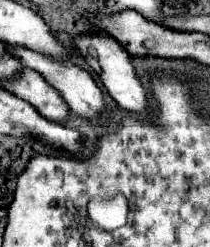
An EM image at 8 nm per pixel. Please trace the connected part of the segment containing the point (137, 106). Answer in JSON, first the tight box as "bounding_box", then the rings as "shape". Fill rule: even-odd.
{"bounding_box":[74,35,150,113],"shape":[[[82,35],[78,39],[74,39],[74,45],[78,47],[78,51],[86,57],[88,65],[100,75],[104,87],[108,89],[110,97],[122,107],[128,109],[130,113],[142,113],[148,111],[150,103],[148,103],[148,95],[146,89],[142,85],[142,81],[136,75],[136,69],[130,61],[130,55],[126,53],[126,49],[120,47],[118,41],[114,41],[112,37],[100,37],[100,35]]]}

